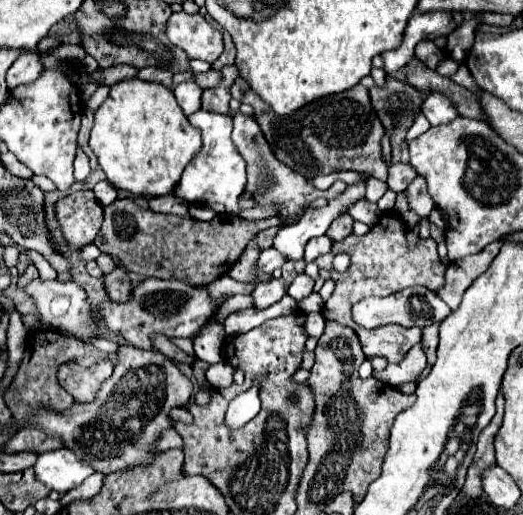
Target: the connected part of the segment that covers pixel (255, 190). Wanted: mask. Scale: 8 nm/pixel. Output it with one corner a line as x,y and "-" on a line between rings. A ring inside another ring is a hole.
235,112
233,114
233,142
237,146
237,150
241,152
241,156
245,158
247,162
247,186
245,190
251,192
255,196
255,200
259,202
259,206
265,206
265,204
271,204
271,202
277,202
281,206
279,210
279,218
285,222
285,224
293,224
295,220
299,220
299,216
303,214
303,208
313,202
315,198
323,196
323,198
331,198
331,196
337,196
347,184
342,181
336,181
329,190
317,190
311,182
307,182
307,178
303,178
301,174
293,172
291,168
287,168
285,164
281,164
275,154
271,152
271,146
269,142
265,140
261,128
257,126
257,122
241,112

